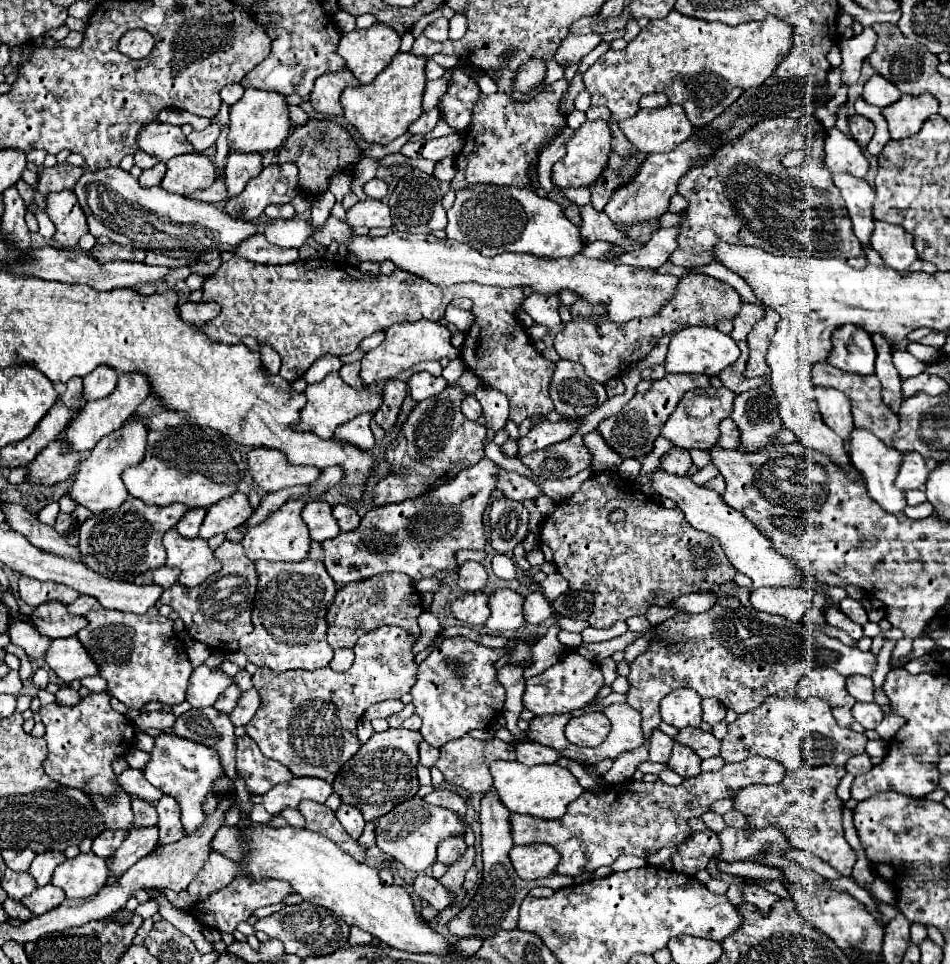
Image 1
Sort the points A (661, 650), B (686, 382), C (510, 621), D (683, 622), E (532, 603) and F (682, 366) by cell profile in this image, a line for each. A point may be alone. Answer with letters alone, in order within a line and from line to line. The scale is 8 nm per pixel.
A D
B
C
E
F

